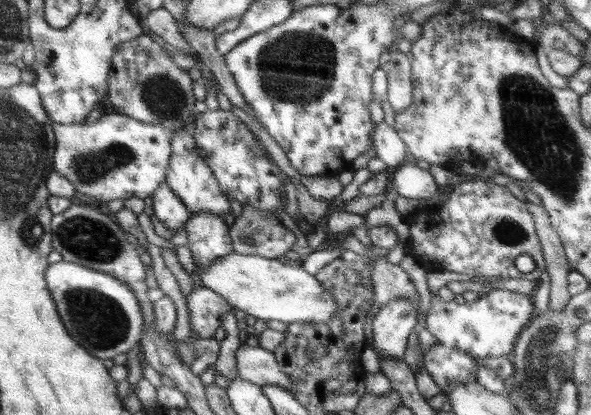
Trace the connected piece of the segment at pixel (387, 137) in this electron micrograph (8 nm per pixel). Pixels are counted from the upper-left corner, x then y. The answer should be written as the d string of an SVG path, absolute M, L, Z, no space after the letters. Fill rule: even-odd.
M384 121L376 124L373 145L376 149L376 156L388 167L400 165L406 158L403 140L396 130L388 127Z

